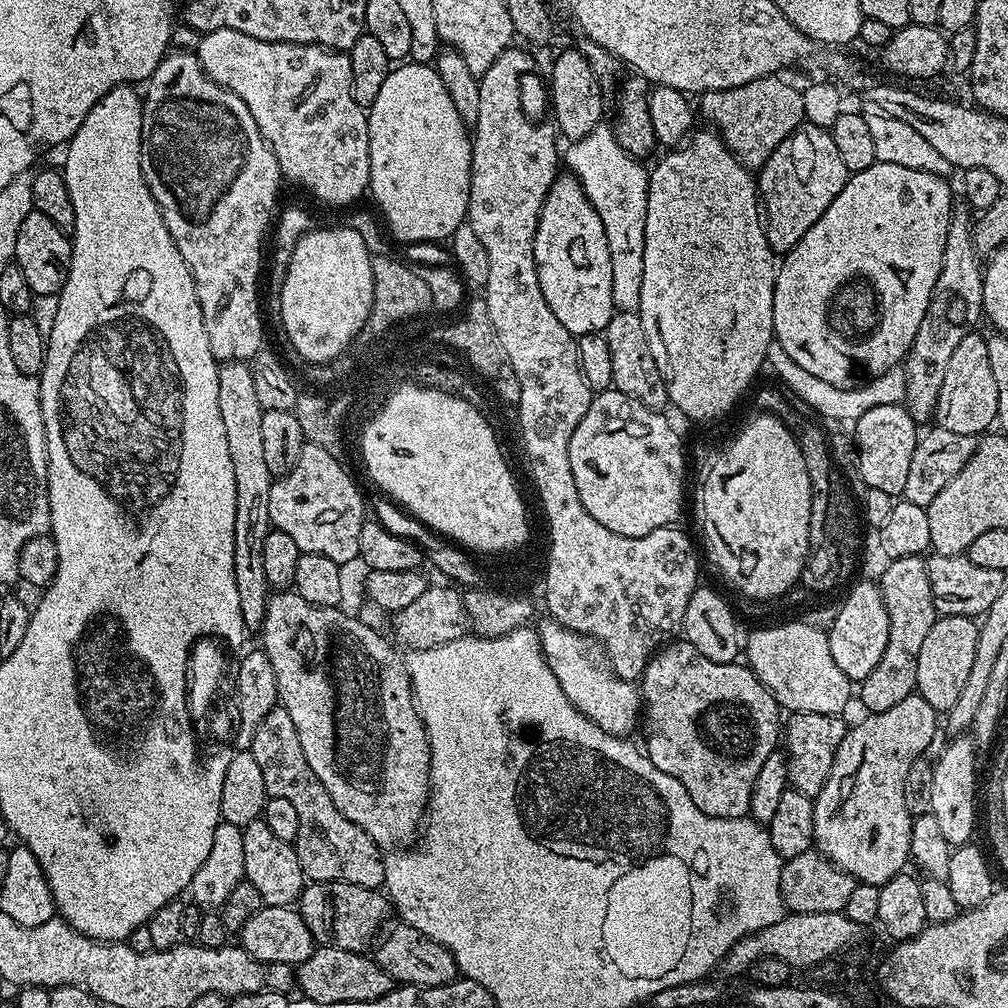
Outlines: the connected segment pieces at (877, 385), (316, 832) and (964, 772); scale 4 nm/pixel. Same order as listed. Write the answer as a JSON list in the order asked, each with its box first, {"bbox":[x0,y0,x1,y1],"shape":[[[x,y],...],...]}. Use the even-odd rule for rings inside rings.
[{"bbox":[766,339,906,425],"shape":[[[772,339],[770,346],[766,346],[766,364],[769,369],[772,367],[776,371],[777,378],[785,385],[780,384],[805,409],[813,408],[818,415],[825,416],[828,420],[837,420],[840,424],[851,425],[858,418],[862,418],[862,414],[866,414],[866,410],[874,410],[874,406],[903,404],[904,395],[906,394],[906,378],[899,367],[891,368],[888,372],[883,372],[881,376],[865,379],[855,386],[839,388],[838,386],[834,386],[831,380],[817,378],[815,374],[802,370],[802,366],[798,366],[798,362],[794,362],[794,358],[790,354],[786,354],[786,350],[782,350],[782,346],[775,339]]]},{"bbox":[251,706,384,889],"shape":[[[279,706],[272,708],[266,718],[254,730],[251,749],[258,766],[262,770],[262,782],[266,782],[269,796],[287,798],[298,813],[298,838],[296,839],[296,853],[298,862],[302,862],[302,870],[309,881],[337,880],[350,882],[354,886],[366,886],[379,889],[384,883],[384,856],[379,844],[374,843],[370,834],[362,830],[362,826],[354,826],[338,806],[334,806],[334,798],[326,794],[326,786],[318,782],[318,774],[310,770],[310,762],[306,762],[306,754],[302,754],[302,742],[298,742],[298,730],[294,730],[294,721],[290,714]]]},{"bbox":[930,734,978,846],"shape":[[[960,734],[945,746],[940,757],[935,757],[934,786],[930,786],[930,806],[932,817],[938,822],[946,842],[953,846],[967,844],[973,839],[972,831],[978,828],[978,780],[976,784],[976,759],[978,753],[975,744],[967,735]]]}]

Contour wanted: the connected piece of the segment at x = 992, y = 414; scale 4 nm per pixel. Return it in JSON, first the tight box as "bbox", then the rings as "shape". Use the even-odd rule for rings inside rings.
{"bbox":[935,331,998,437],"shape":[[[972,331],[954,346],[954,354],[946,365],[946,374],[942,377],[942,388],[938,390],[936,399],[935,423],[946,430],[954,430],[954,434],[966,434],[979,437],[989,431],[988,427],[996,424],[996,411],[998,410],[998,386],[994,383],[994,374],[990,371],[990,360],[986,354],[987,341],[979,331]]]}

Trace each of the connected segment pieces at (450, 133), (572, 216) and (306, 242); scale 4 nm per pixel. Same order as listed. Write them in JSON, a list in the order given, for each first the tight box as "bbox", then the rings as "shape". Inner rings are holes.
[{"bbox":[367,62,472,244],"shape":[[[411,62],[401,63],[389,71],[386,82],[382,82],[382,90],[378,90],[378,98],[374,98],[372,107],[367,109],[368,113],[368,133],[370,134],[370,178],[368,186],[370,196],[376,199],[376,204],[380,207],[379,215],[384,215],[383,223],[388,223],[387,231],[393,236],[396,235],[401,242],[409,244],[426,243],[428,241],[444,242],[458,230],[460,224],[465,223],[468,218],[468,203],[470,202],[470,170],[472,169],[472,138],[469,125],[462,122],[458,115],[458,110],[454,106],[454,101],[450,98],[442,78],[436,73],[432,64],[413,64]]]},{"bbox":[534,174,614,338],"shape":[[[571,174],[557,175],[546,194],[534,234],[534,262],[538,282],[542,286],[542,298],[546,298],[546,306],[554,310],[554,318],[558,318],[558,322],[562,322],[562,326],[566,326],[566,330],[570,330],[570,334],[577,338],[591,332],[603,332],[614,311],[610,246],[606,246],[602,218],[598,218],[598,212],[594,206],[590,206],[590,198],[586,198],[582,186]]]},{"bbox":[279,226,374,365],"shape":[[[347,226],[305,231],[294,246],[294,254],[288,259],[288,268],[279,281],[280,320],[293,350],[302,359],[309,360],[309,365],[332,364],[348,352],[353,340],[362,331],[374,302],[372,257],[366,242],[362,242],[362,234]]]}]

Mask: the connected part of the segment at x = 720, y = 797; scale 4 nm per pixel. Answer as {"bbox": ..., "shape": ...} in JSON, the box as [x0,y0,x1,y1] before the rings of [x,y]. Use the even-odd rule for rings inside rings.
{"bbox":[642,642,782,819],"shape":[[[668,642],[648,661],[642,677],[642,732],[650,762],[662,774],[678,778],[690,794],[690,802],[702,814],[714,818],[745,819],[749,815],[750,794],[762,762],[777,751],[782,740],[782,709],[766,686],[744,662],[710,662],[687,642]]]}

